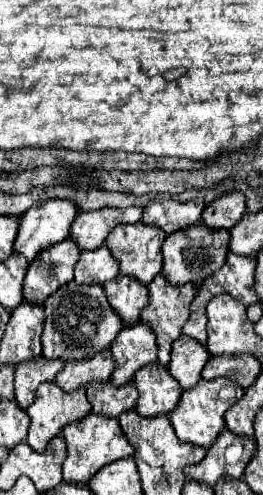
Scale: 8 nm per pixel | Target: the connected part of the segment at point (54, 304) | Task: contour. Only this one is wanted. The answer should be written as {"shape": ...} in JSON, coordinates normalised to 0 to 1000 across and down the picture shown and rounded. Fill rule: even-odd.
{"shape":[[[270,566],[217,590],[202,590],[171,614],[171,655],[156,675],[163,719],[186,727],[308,727],[338,723],[422,699],[437,679],[460,671],[468,651],[452,634],[414,618],[384,574],[293,574]]]}

